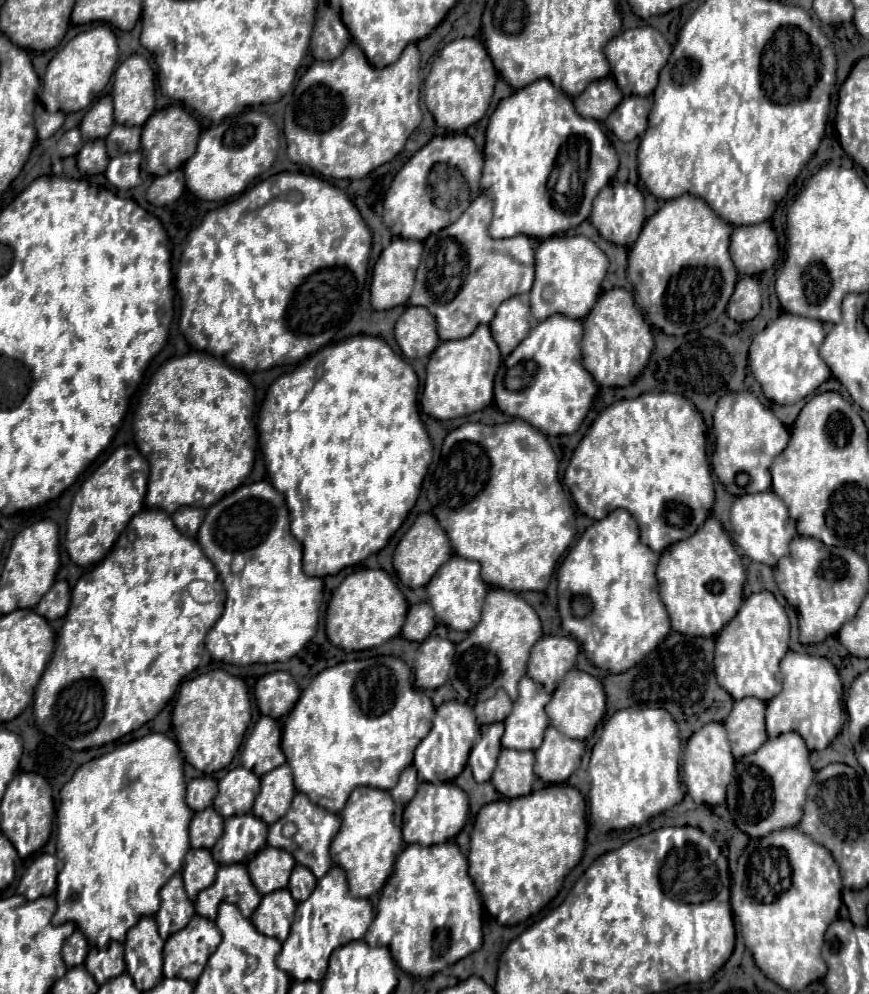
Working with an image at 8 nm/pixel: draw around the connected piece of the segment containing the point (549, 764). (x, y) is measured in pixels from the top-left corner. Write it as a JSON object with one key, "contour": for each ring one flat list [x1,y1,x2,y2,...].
{"contour":[[550,725,542,745,536,749,534,773,544,783,566,783,580,765,584,752,584,741,570,739]]}

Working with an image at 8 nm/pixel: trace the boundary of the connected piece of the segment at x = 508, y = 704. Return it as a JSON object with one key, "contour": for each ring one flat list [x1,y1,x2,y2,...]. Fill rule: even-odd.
{"contour":[[498,689,498,693,496,693,492,699,476,703,474,713,476,713,478,723,484,725,484,723,504,721,504,719,510,715,510,709,512,709,512,701,510,701,510,697,506,695,504,689]]}

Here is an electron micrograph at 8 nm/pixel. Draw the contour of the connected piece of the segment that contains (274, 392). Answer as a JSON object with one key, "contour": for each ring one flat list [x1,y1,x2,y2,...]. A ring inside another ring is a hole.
{"contour":[[354,335,354,337,348,337,346,341,322,347,318,353,314,353,306,361,302,361,294,371,282,375,280,379,276,379,270,385,266,399,262,403,262,409,260,409,260,417,258,417,260,445,262,445,262,453,266,459,266,469,268,469,268,477,272,481,272,485,286,497,286,505,290,511,290,530,302,545,302,551,304,551,302,565,308,575,316,575,316,577,336,575,344,567,358,565,368,555,382,551,386,547,388,539,400,529,400,525,408,517,410,509,416,505,428,465,432,463,432,443,430,443,426,427,422,425,422,419,420,419,418,397,418,377,414,373,412,365,406,363,402,357,398,357,384,339,372,337,372,335]]}

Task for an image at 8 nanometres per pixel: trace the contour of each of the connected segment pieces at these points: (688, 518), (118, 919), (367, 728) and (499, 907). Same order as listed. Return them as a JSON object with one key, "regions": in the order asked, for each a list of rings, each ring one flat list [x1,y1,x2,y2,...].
{"regions":[[[642,393,640,397,636,399,622,399,622,401,616,401,612,403,610,407,606,407,598,417,596,421,592,423,592,427,588,429,588,433,584,435,586,441,580,441,580,445,576,447,572,459,570,459,570,465,564,473,564,483,568,485,570,493,572,493,572,499,576,501,578,509,582,513,586,513,590,519,602,519,606,517,610,511,614,509,626,509,630,515,636,517,638,525,640,525,640,537,642,541,656,553,662,553,666,547,674,545,674,541,682,541,690,535,694,535,702,525,704,521,708,519,710,515,710,509,714,505,714,481,712,481,712,473,710,473,710,463,708,463,708,457,706,457,706,437,704,437,704,419,700,415,700,411,696,409,696,405,692,401,686,401,686,397,678,397,678,393]],[[150,733,119,745,88,763,60,789,60,805,56,813,56,857,64,861,58,873,56,901,58,909,52,917,54,925,72,921,90,945,104,949,110,941,124,941,130,927,142,917,156,915,160,907,160,889,182,869,184,855,190,849,188,825,194,811,186,805,184,759,178,743,164,733]],[[394,655,338,663,320,671,301,693,284,725,282,751,292,767,296,789,306,793,310,801,322,805,330,813,340,813,344,809,354,787,366,785,376,789,392,789,398,783,402,769,412,763,414,749,426,737,434,719,432,699,414,687,410,667]],[[546,785,526,797,500,799,484,805,474,821,470,835,470,877,484,901,484,907,502,925,516,925,526,921,530,915,538,913,546,903,550,903,566,875,580,863,586,841,586,803,580,791,572,785]]]}

